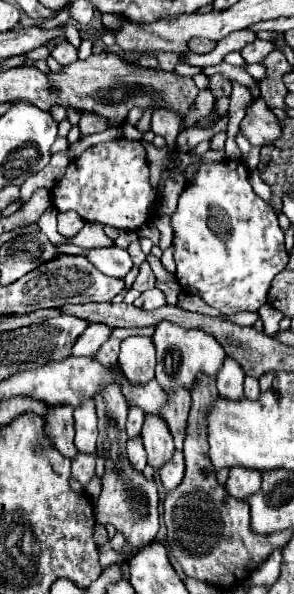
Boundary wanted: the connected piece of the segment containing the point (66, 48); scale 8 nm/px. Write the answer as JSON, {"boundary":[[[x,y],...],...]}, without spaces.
{"boundary":[[[65,40],[65,42],[61,42],[61,44],[57,44],[57,46],[53,48],[51,56],[53,56],[59,64],[67,66],[67,64],[71,64],[71,62],[77,60],[77,48]]]}

